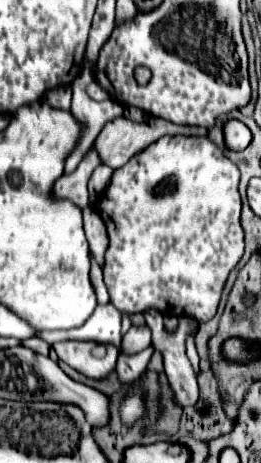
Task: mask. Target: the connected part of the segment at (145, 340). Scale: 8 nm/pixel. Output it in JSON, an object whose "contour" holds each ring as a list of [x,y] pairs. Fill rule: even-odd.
{"contour":[[[131,326],[129,332],[123,336],[123,352],[135,354],[145,350],[151,344],[151,332],[149,326]]]}

